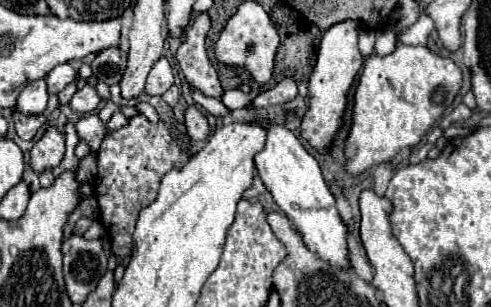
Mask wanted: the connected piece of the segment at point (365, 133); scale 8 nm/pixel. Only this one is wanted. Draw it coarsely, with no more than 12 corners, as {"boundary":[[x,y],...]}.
{"boundary":[[425,45],[369,55],[345,143],[359,175],[415,147],[461,69]]}

